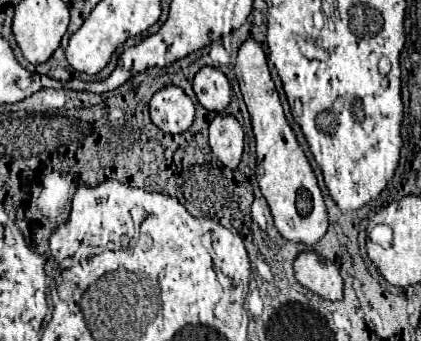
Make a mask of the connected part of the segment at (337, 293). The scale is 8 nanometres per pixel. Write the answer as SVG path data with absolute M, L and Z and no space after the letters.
M309 250L309 252L301 252L295 258L293 268L297 280L311 292L319 294L321 298L333 302L343 298L343 280L337 266L331 260L325 260L313 250Z

